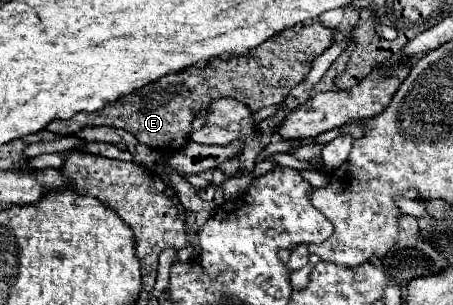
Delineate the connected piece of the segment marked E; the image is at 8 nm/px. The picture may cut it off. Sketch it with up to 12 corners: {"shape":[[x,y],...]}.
{"shape":[[286,28],[246,56],[190,66],[54,120],[68,136],[114,126],[156,152],[190,140],[214,98],[252,112],[304,82],[334,30]]}

